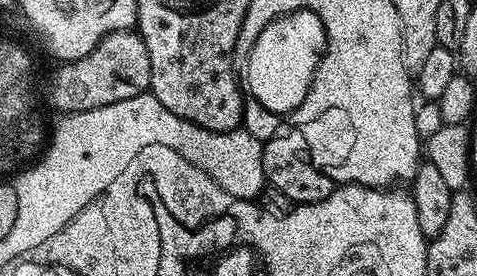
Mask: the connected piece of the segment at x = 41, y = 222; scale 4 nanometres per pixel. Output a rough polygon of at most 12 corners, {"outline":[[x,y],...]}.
{"outline":[[152,91],[71,112],[19,204],[21,248],[67,224],[141,145],[180,141]]}

